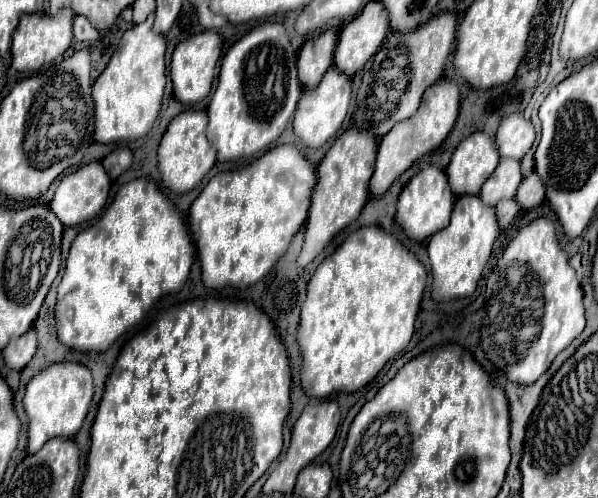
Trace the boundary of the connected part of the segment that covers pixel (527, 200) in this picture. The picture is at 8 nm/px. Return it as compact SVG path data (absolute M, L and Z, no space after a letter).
M530 172L522 182L516 192L516 200L524 210L530 210L538 206L544 200L544 184L536 172Z

